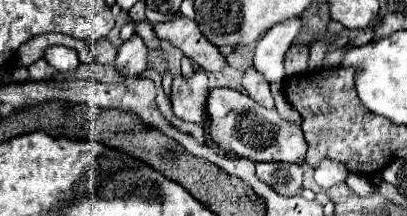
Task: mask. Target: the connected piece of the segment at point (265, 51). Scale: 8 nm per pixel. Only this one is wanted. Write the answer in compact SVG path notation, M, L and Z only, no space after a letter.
M289 18L287 22L279 22L273 26L257 44L253 66L265 76L267 82L281 82L285 78L283 56L299 36L303 28L301 18Z

